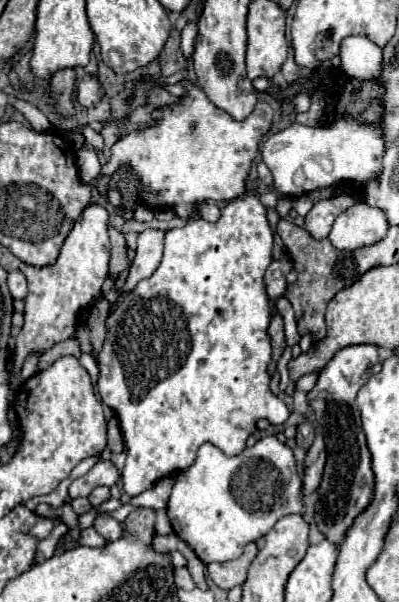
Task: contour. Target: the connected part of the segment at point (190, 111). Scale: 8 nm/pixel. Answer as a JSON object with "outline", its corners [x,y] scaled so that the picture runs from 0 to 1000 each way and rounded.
{"outline":[[[461,133],[461,143],[466,159],[446,173],[386,186],[386,213],[331,219],[296,233],[281,243],[281,262],[256,276],[256,289],[286,289],[311,272],[331,276],[361,309],[356,336],[391,349],[426,342],[451,362],[471,362],[486,352],[486,336],[571,336],[612,322],[627,272],[687,193],[677,173],[647,169],[617,199],[591,203],[561,183],[541,179],[496,143],[471,133]]]}

